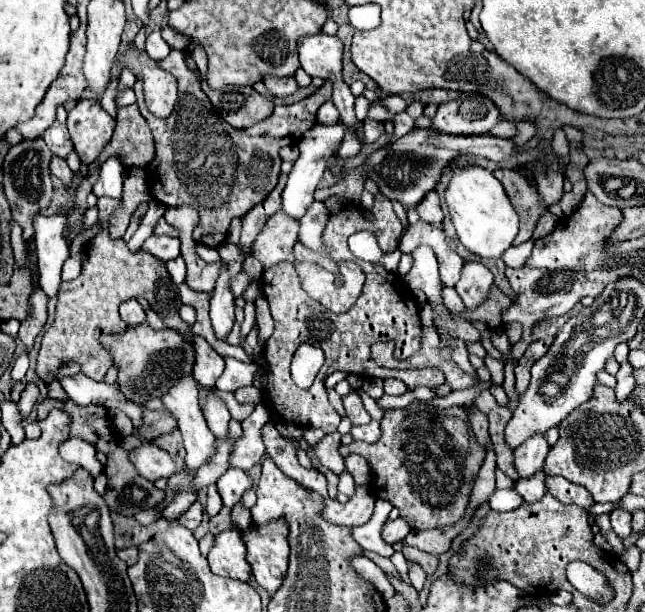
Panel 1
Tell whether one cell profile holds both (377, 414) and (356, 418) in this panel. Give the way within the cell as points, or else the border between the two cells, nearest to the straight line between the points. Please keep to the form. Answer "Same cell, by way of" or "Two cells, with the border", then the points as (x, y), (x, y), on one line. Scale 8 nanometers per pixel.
Two cells, with the border (354, 392), (358, 393), (359, 397), (362, 399), (365, 409), (367, 410), (367, 413), (369, 413), (369, 415), (371, 416), (371, 419)

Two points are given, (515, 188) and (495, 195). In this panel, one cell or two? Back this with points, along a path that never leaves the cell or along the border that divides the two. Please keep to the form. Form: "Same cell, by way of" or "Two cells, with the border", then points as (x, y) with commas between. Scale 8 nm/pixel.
Two cells, with the border (493, 173), (494, 177), (504, 186), (510, 203), (512, 203), (520, 216), (520, 232), (513, 245)

